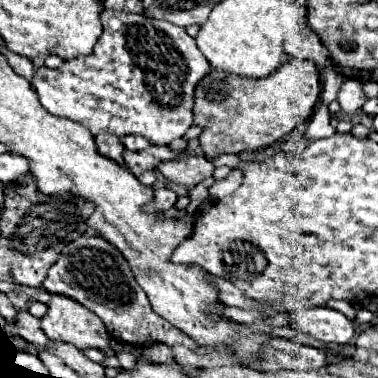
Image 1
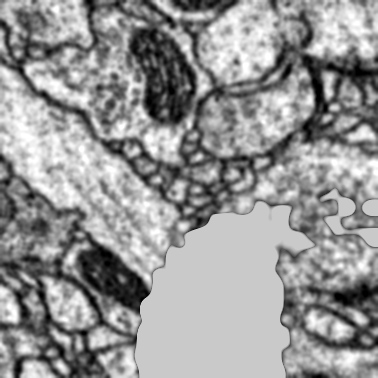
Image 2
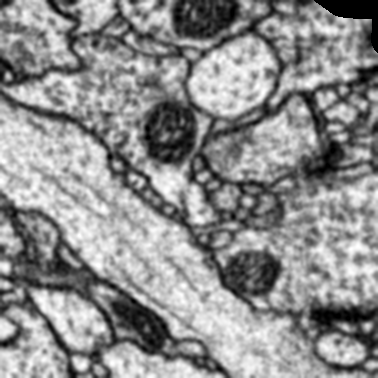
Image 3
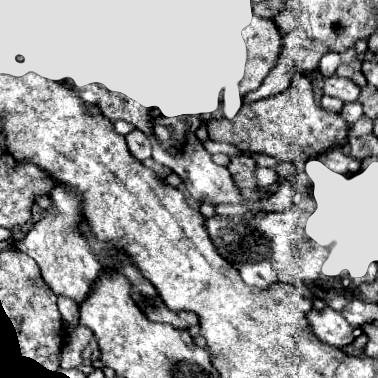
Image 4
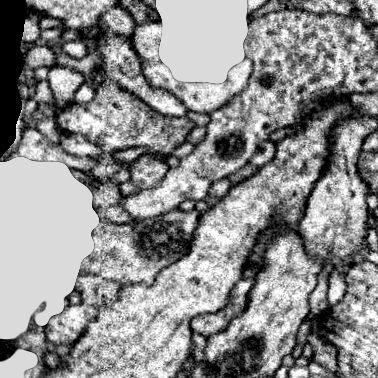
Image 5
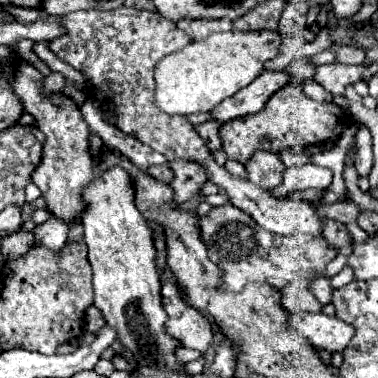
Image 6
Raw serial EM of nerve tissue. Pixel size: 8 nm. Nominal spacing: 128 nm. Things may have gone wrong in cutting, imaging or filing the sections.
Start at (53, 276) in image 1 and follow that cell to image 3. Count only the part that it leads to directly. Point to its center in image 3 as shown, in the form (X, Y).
(128, 321)

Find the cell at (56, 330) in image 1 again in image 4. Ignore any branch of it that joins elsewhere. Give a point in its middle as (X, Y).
(68, 268)

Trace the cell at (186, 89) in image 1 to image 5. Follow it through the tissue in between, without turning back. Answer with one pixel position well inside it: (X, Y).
(300, 60)

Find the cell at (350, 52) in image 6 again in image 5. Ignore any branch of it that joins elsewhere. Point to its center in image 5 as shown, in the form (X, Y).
(39, 56)

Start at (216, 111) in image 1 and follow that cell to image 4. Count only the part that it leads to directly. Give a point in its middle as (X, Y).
(290, 126)

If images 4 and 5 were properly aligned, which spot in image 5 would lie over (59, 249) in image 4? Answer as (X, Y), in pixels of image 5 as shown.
(342, 255)

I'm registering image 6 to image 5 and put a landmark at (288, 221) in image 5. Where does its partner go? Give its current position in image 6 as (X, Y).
(114, 217)

